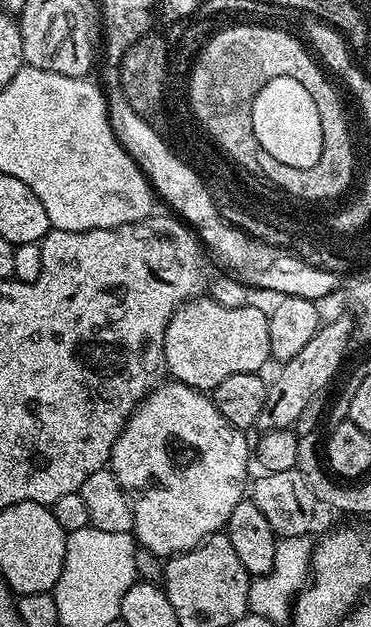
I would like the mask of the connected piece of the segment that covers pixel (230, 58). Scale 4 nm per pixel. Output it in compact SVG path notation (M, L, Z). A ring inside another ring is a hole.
M236 22L237 30L229 31L227 36L220 36L218 33L212 34L210 38L202 44L203 54L201 65L195 74L194 88L200 100L211 100L219 105L232 105L240 103L240 100L248 99L251 92L257 94L262 87L273 77L293 77L293 81L301 81L305 85L305 90L309 92L309 97L313 97L316 105L321 105L325 95L329 95L325 80L329 78L328 72L317 62L316 56L305 46L302 38L294 39L287 31L282 31L282 26L262 27L253 23Z

